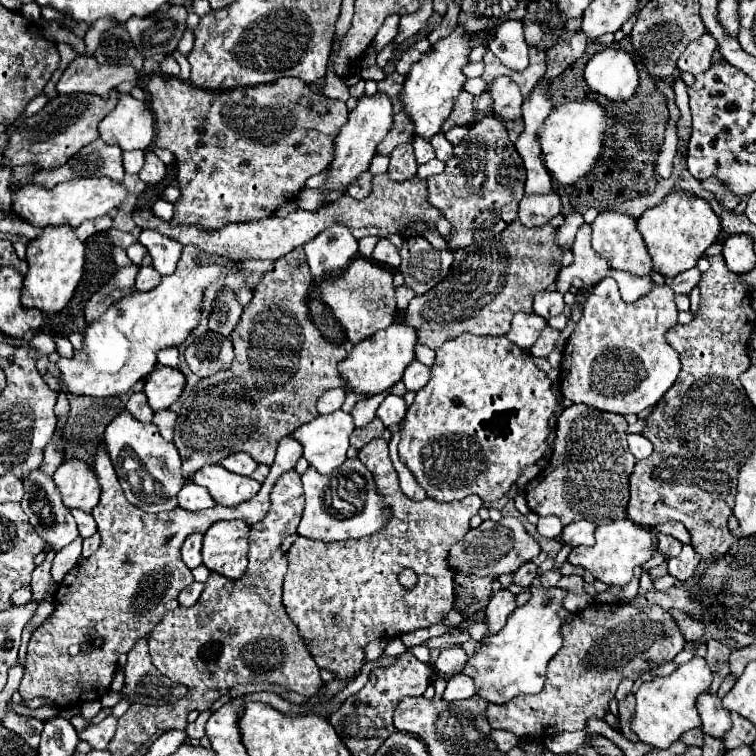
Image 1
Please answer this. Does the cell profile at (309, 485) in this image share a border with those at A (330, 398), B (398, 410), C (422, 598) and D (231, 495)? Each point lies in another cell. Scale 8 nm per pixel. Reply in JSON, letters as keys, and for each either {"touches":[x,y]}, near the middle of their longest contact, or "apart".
{"A":"apart","B":"apart","C":{"touches":[369,534]},"D":"apart"}

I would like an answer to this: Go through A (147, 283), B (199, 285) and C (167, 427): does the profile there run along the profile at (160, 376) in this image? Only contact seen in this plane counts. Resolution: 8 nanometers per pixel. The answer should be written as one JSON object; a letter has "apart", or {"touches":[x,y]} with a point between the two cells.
{"A":"apart","B":{"touches":[152,370]},"C":{"touches":[162,409]}}

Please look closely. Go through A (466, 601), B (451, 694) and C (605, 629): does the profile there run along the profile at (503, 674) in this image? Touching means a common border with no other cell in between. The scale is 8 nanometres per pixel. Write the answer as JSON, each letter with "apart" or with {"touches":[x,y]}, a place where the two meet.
{"A":"apart","B":{"touches":[472,680]},"C":{"touches":[545,675]}}

